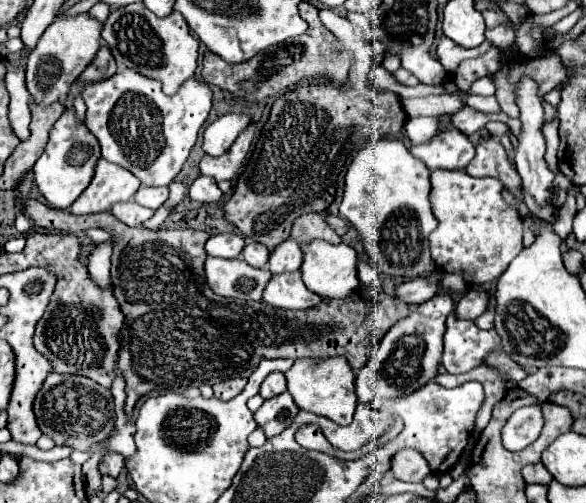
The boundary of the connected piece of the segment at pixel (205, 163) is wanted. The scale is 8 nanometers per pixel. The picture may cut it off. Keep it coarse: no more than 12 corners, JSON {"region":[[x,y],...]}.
{"region":[[254,124],[246,128],[228,152],[218,158],[204,156],[200,172],[220,180],[238,176]]}

